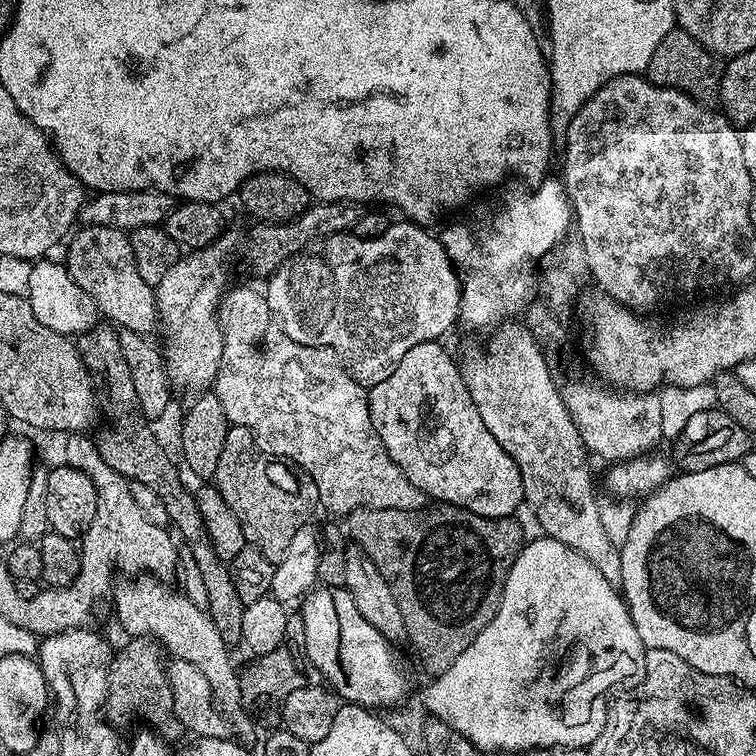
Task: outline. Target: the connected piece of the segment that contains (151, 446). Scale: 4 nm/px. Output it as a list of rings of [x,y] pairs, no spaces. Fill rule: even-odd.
[[[93,327],[79,337],[78,347],[80,356],[84,359],[84,365],[92,373],[97,381],[104,383],[102,388],[102,400],[108,403],[108,412],[116,419],[113,428],[105,430],[101,436],[95,437],[98,446],[98,454],[118,474],[125,476],[130,482],[142,482],[142,486],[150,486],[162,503],[166,505],[166,514],[169,521],[180,531],[180,536],[185,540],[186,551],[194,554],[194,562],[198,562],[198,570],[202,573],[202,579],[206,581],[206,594],[208,595],[208,616],[218,626],[218,634],[230,646],[241,643],[242,614],[245,604],[235,590],[234,580],[229,572],[229,565],[214,550],[210,538],[206,534],[206,522],[202,522],[202,514],[198,510],[193,489],[188,489],[180,481],[180,472],[176,469],[174,461],[168,457],[166,449],[160,445],[160,440],[144,424],[136,424],[132,417],[132,411],[137,411],[138,405],[134,394],[134,378],[130,378],[130,366],[126,366],[126,358],[122,358],[122,346],[120,337],[111,327]]]

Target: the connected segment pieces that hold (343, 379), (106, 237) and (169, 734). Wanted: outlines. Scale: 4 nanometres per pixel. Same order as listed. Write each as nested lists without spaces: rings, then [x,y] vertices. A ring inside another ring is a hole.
[[[231,287],[225,292],[224,298],[220,302],[218,315],[220,317],[220,329],[224,334],[224,349],[222,350],[220,369],[214,381],[214,391],[218,402],[222,402],[222,410],[226,410],[229,425],[250,430],[256,440],[256,447],[260,449],[261,453],[272,458],[279,458],[310,477],[318,490],[320,504],[323,507],[328,507],[332,512],[337,512],[340,518],[347,517],[349,512],[359,508],[418,510],[425,507],[426,497],[424,492],[418,490],[418,486],[414,486],[414,482],[410,482],[410,478],[406,478],[406,474],[402,474],[402,470],[394,462],[394,458],[390,458],[390,454],[386,454],[386,446],[382,446],[382,442],[370,422],[368,394],[365,385],[358,383],[354,377],[349,376],[347,368],[344,367],[333,348],[315,348],[314,346],[302,346],[298,342],[294,342],[294,338],[290,338],[280,328],[280,323],[276,321],[276,316],[270,310],[267,295],[263,291],[255,292],[252,288]]]
[[[93,224],[81,227],[79,230],[73,231],[67,241],[69,244],[66,267],[74,278],[74,282],[78,282],[78,286],[82,286],[86,294],[90,294],[90,298],[96,304],[97,313],[103,319],[105,316],[106,319],[113,320],[113,322],[108,322],[115,325],[117,329],[129,328],[135,332],[151,333],[151,328],[155,329],[158,324],[156,293],[153,285],[142,282],[142,274],[138,274],[138,262],[134,262],[134,250],[129,233],[110,226],[94,226]]]
[[[132,638],[112,657],[108,668],[108,697],[104,703],[106,719],[113,728],[123,730],[131,720],[145,720],[147,727],[169,742],[175,742],[186,729],[174,710],[174,694],[165,665],[160,664],[162,648],[151,638]]]

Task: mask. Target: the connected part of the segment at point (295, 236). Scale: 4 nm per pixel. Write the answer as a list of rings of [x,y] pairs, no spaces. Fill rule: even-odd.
[[[325,200],[309,203],[307,210],[288,224],[257,223],[256,229],[246,236],[246,243],[242,248],[244,264],[254,275],[267,278],[272,275],[273,270],[282,266],[282,262],[286,262],[286,258],[298,254],[315,240],[351,233],[354,222],[358,222],[360,213],[361,209],[351,200]]]

